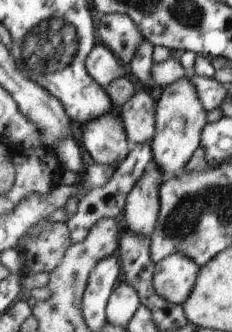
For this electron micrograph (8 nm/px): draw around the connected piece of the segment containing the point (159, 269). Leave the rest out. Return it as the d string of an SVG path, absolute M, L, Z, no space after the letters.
M179 252L166 256L154 264L152 287L164 301L175 307L193 291L194 282L198 278L200 268L185 254Z

